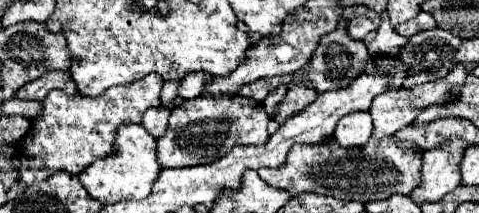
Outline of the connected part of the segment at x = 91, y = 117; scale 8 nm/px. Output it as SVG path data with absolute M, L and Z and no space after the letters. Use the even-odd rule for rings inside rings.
M151 73L131 85L111 87L99 97L69 97L63 91L51 91L43 101L43 115L31 125L25 135L25 149L21 153L19 177L25 185L47 179L55 171L69 171L79 175L95 159L111 153L115 131L121 123L141 123L141 115L149 107L159 107L159 93L163 79Z

